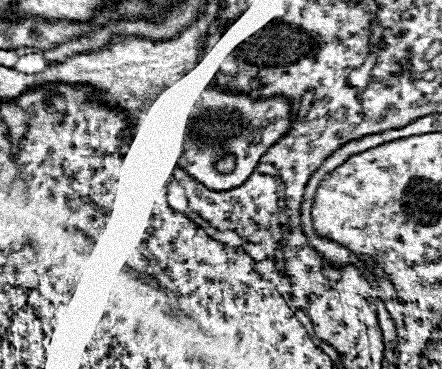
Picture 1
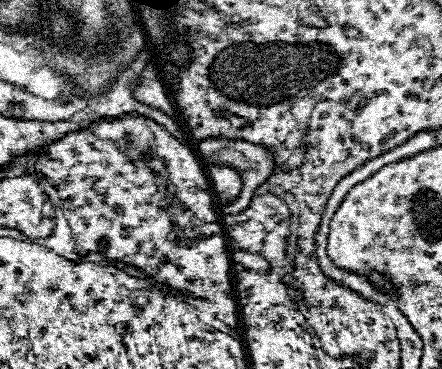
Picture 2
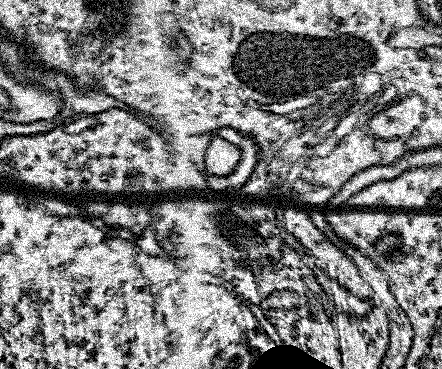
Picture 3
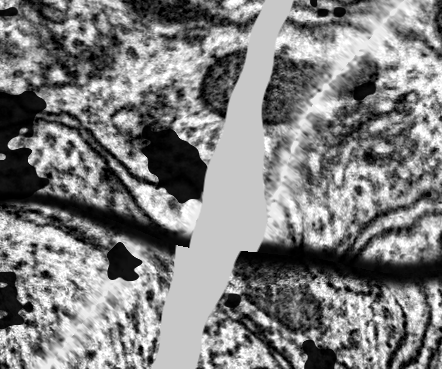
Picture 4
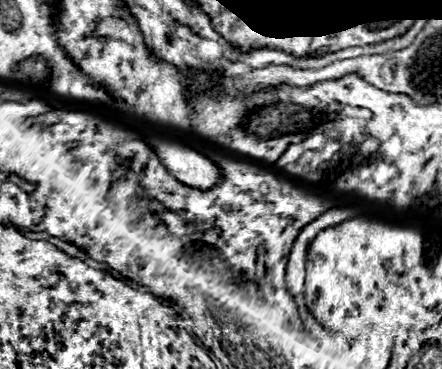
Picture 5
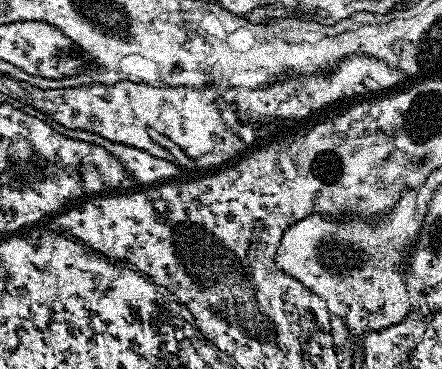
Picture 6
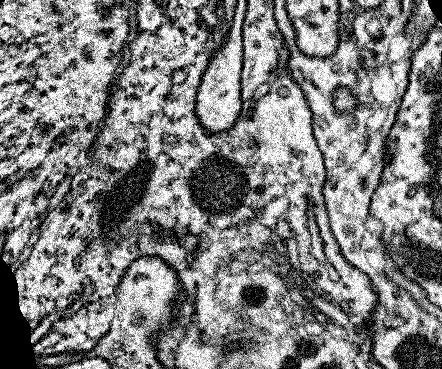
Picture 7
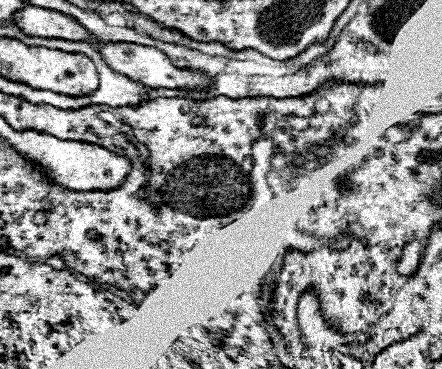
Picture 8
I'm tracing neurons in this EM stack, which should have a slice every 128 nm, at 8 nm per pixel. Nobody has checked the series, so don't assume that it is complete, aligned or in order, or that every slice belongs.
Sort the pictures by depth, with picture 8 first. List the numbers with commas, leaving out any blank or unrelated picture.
8, 7, 6, 5, 4, 3, 2, 1

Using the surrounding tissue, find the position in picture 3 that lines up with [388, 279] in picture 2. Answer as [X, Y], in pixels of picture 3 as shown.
[391, 252]

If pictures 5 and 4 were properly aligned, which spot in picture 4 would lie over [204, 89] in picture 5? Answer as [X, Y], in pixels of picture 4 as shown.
[184, 55]

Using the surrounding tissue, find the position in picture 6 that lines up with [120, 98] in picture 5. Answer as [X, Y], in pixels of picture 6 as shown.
[125, 61]

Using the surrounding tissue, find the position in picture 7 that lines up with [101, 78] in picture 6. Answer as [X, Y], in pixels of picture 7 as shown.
[302, 32]

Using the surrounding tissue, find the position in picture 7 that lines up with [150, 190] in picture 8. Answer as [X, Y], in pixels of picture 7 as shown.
[203, 135]

